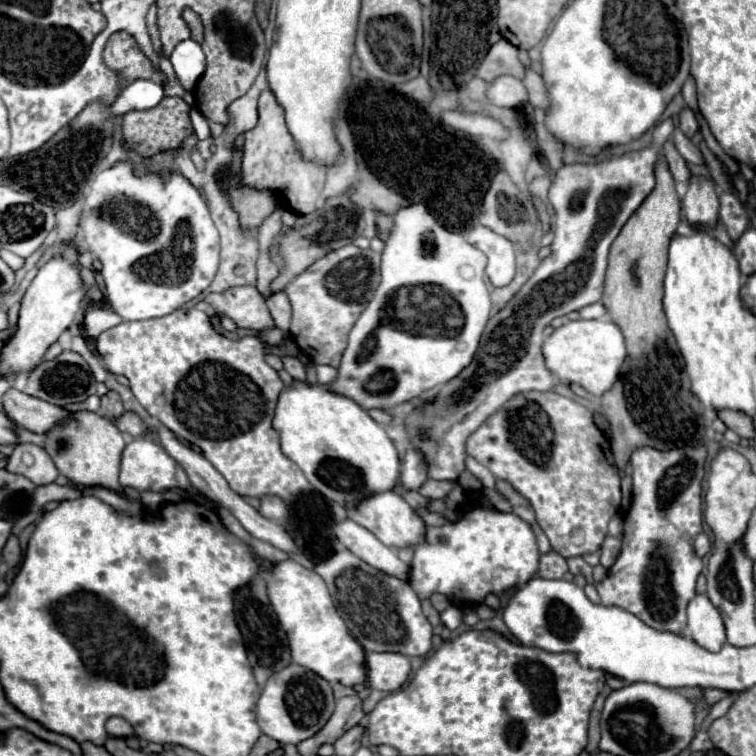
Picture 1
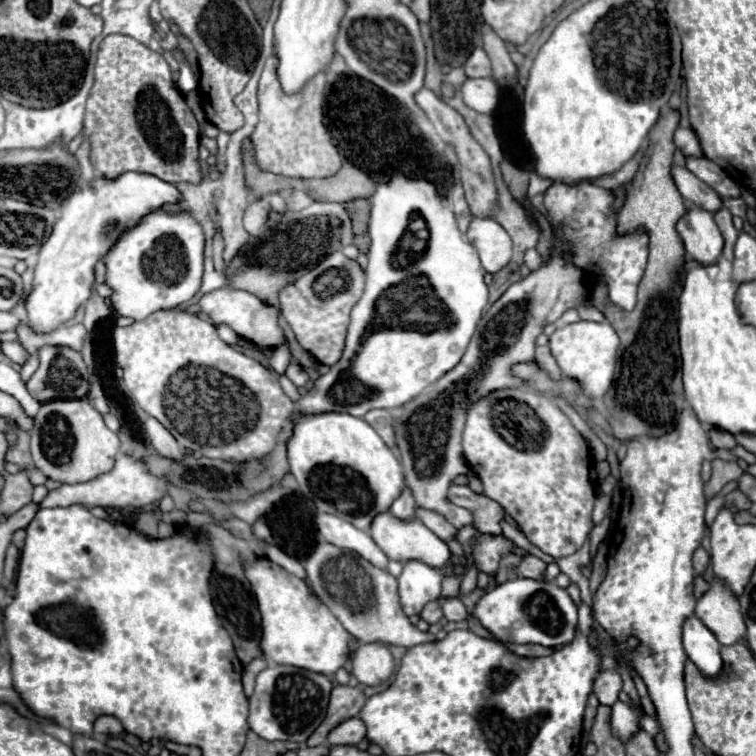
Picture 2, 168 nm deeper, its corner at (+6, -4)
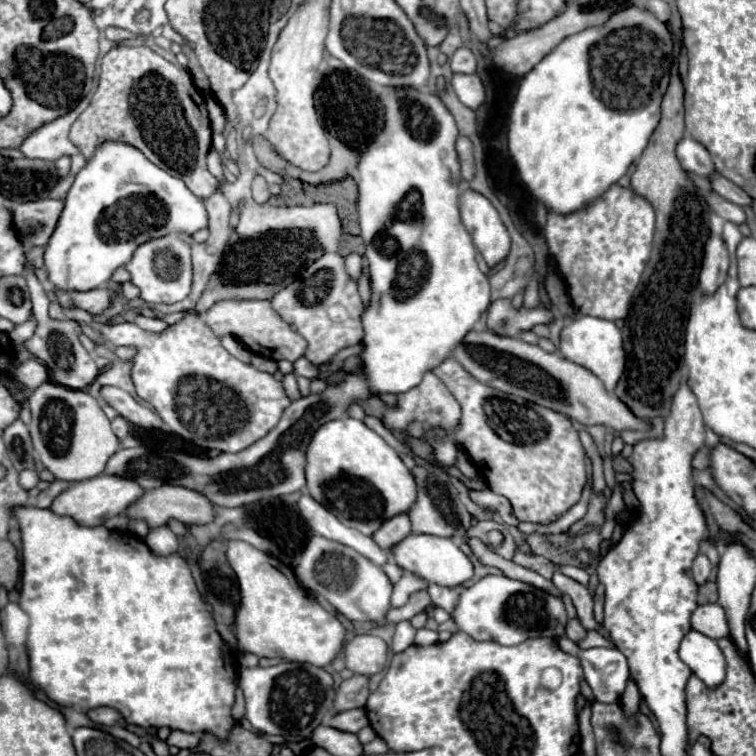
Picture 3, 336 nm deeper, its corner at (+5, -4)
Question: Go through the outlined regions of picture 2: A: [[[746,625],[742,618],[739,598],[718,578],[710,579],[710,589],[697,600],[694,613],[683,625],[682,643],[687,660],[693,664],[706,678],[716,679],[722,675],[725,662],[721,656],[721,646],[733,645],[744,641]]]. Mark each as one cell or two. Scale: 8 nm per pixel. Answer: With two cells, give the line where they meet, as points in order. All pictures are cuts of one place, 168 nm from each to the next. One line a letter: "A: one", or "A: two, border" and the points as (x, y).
A: two, border (693, 613), (708, 629), (721, 645)

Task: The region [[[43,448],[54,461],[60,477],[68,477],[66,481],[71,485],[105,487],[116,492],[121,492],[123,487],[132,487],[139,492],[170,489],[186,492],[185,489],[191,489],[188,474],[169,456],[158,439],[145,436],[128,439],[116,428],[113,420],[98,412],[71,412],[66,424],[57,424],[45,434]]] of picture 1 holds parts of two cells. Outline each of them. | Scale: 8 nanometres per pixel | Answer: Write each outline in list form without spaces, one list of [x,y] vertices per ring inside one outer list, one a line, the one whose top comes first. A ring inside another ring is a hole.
[[[71,412],[66,424],[57,424],[45,434],[43,448],[54,461],[60,477],[68,477],[66,481],[80,484],[85,488],[105,487],[121,492],[119,483],[122,453],[126,448],[128,437],[116,428],[113,420],[98,412]]]
[[[145,436],[128,439],[122,453],[119,483],[121,488],[132,487],[139,492],[164,492],[170,489],[186,492],[185,489],[188,491],[191,489],[190,480],[184,468],[181,468],[180,464],[177,464],[173,457],[169,456],[158,439],[153,440]]]

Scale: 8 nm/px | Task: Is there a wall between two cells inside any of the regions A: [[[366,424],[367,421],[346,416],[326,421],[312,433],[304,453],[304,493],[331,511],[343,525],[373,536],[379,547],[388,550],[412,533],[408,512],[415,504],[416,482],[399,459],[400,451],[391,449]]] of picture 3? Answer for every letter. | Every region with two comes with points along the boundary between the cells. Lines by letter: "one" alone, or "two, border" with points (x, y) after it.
A: two, border (407, 513), (399, 512), (388, 517), (372, 535)

